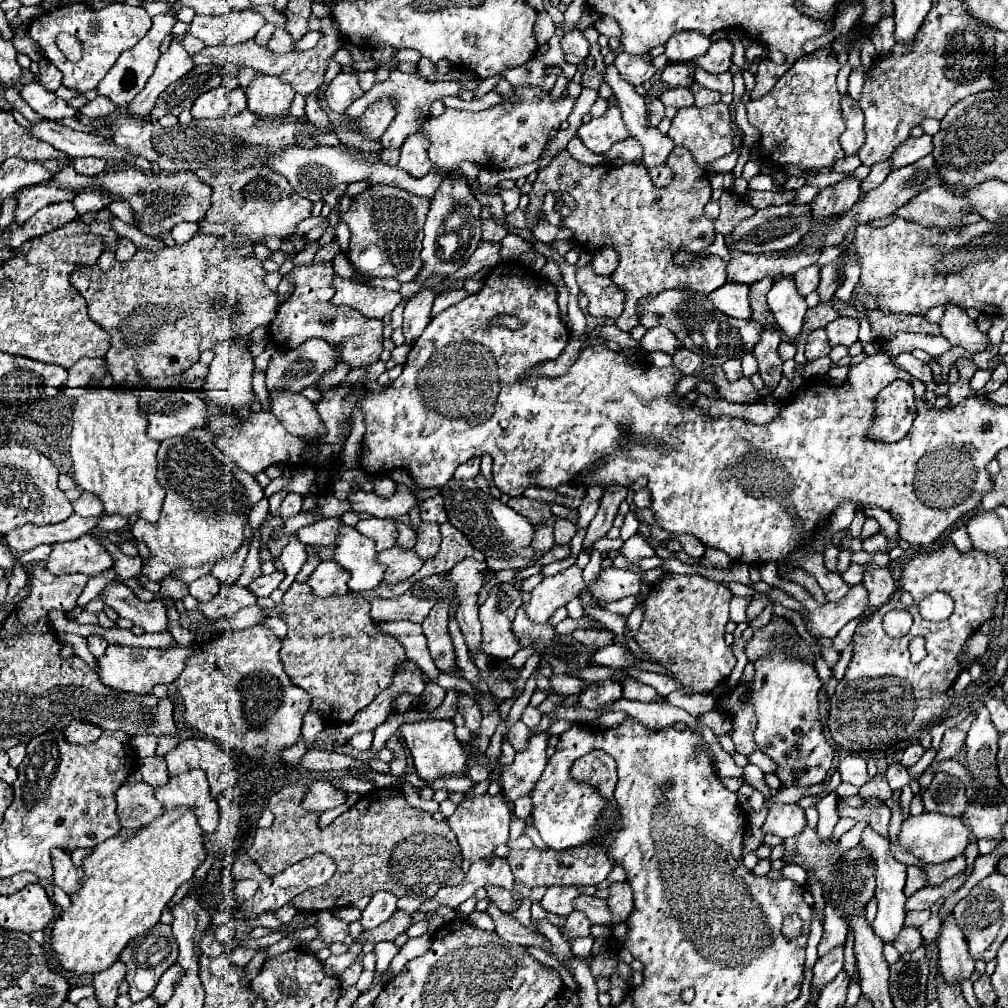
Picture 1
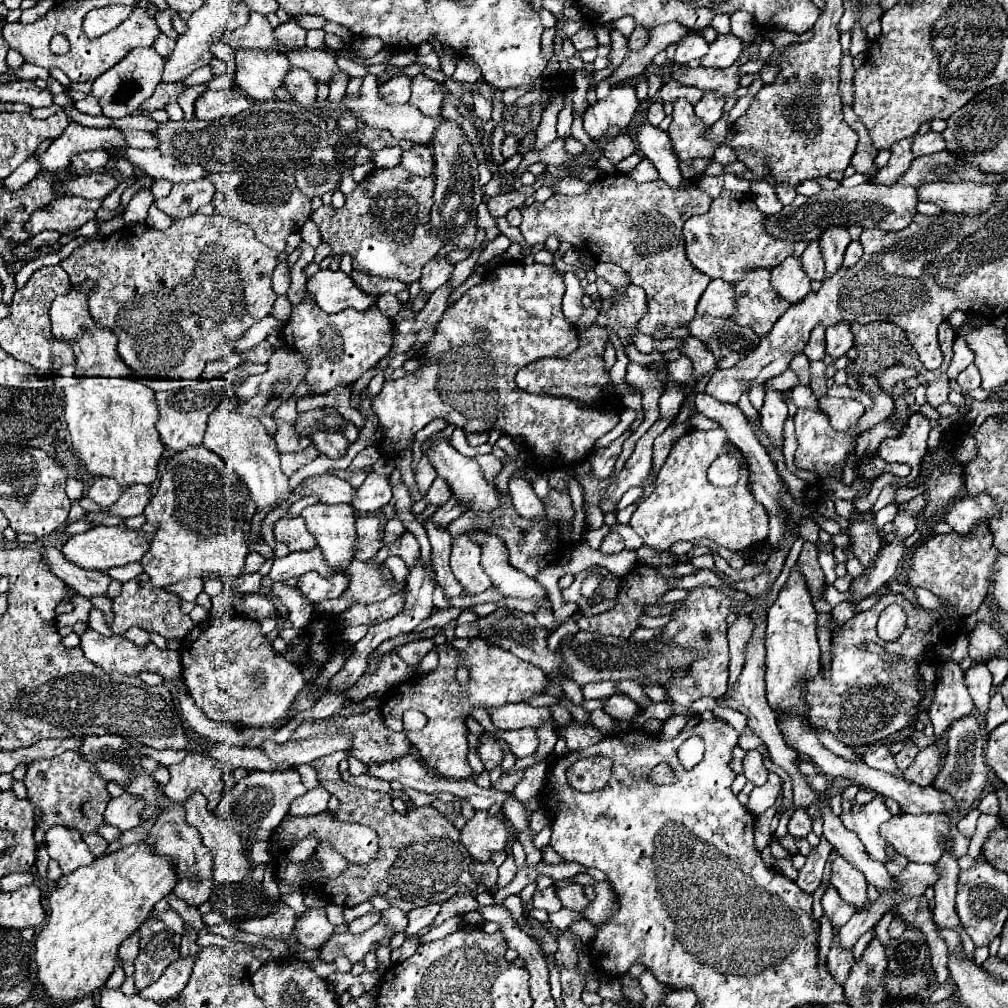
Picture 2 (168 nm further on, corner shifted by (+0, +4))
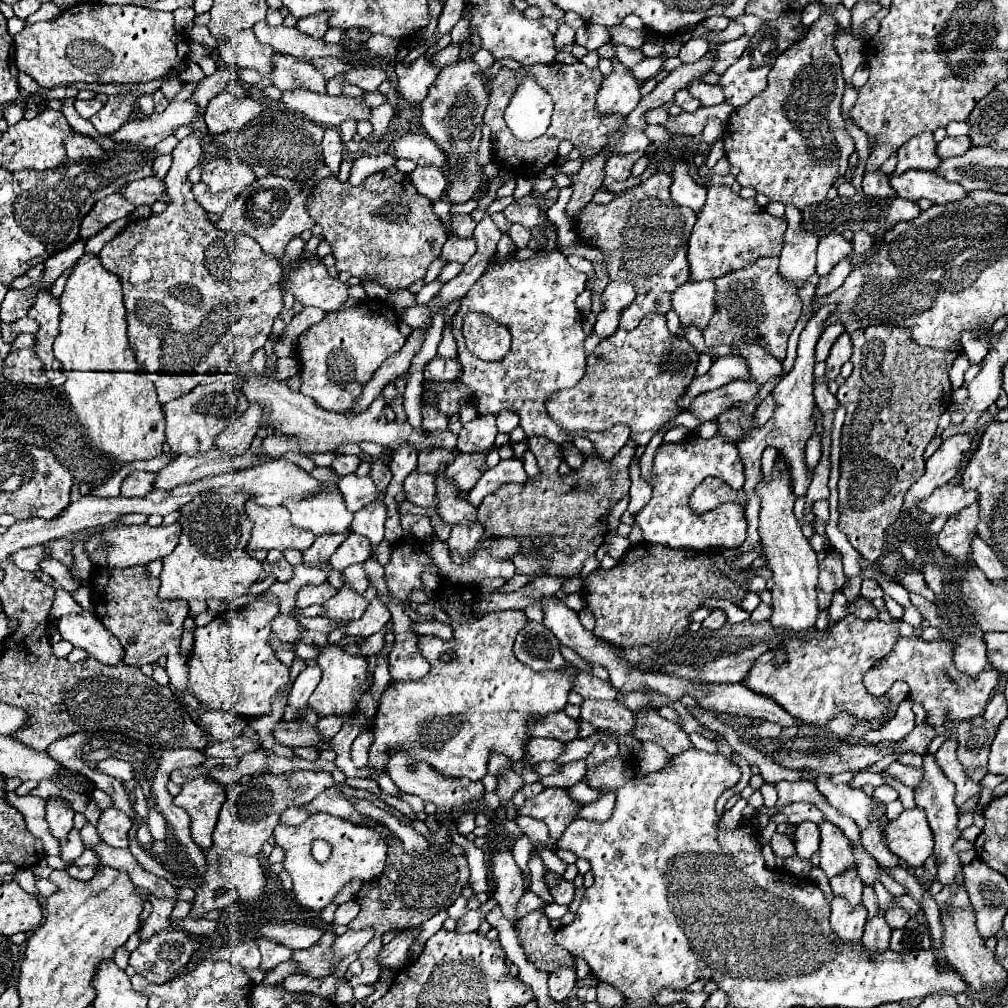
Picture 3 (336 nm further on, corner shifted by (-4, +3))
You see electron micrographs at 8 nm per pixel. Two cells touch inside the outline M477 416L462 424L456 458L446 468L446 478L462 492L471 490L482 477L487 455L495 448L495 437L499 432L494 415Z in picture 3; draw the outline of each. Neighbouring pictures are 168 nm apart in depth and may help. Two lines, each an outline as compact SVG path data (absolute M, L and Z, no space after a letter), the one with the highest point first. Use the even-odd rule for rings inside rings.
M477 415L472 421L463 423L457 441L457 452L477 453L494 446L499 432L494 415Z
M495 446L489 450L477 453L460 453L457 452L454 462L446 468L446 478L454 482L458 490L469 491L482 477L487 455Z

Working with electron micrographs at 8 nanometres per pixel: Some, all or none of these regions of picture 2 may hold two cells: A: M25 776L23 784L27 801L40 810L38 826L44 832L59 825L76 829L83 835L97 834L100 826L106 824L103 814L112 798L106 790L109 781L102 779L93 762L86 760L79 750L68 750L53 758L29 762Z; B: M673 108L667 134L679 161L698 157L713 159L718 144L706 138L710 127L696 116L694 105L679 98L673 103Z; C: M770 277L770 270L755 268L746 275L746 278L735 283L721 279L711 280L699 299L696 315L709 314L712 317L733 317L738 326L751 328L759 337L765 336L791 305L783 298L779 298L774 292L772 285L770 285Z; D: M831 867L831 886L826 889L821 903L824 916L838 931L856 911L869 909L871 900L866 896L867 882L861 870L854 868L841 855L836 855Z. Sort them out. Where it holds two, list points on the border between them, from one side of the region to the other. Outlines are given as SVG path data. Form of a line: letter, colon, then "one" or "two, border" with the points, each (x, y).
A: one
B: one
C: two, border (733, 283), (735, 303), (733, 316)
D: two, border (831, 884), (837, 893), (857, 910)

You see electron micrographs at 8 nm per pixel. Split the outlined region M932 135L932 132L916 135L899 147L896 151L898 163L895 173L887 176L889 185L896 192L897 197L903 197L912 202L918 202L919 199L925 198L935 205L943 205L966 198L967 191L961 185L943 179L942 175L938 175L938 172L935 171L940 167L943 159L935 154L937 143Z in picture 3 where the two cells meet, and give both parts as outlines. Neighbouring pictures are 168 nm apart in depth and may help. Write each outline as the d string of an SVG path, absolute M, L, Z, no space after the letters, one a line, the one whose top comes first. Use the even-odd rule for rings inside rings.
M932 132L916 135L899 147L896 151L898 163L895 174L908 170L934 171L940 167L943 159L935 154L937 143L932 135Z
M908 170L902 174L890 173L887 177L896 196L912 202L925 198L935 205L943 205L967 196L961 185L943 179L935 170Z

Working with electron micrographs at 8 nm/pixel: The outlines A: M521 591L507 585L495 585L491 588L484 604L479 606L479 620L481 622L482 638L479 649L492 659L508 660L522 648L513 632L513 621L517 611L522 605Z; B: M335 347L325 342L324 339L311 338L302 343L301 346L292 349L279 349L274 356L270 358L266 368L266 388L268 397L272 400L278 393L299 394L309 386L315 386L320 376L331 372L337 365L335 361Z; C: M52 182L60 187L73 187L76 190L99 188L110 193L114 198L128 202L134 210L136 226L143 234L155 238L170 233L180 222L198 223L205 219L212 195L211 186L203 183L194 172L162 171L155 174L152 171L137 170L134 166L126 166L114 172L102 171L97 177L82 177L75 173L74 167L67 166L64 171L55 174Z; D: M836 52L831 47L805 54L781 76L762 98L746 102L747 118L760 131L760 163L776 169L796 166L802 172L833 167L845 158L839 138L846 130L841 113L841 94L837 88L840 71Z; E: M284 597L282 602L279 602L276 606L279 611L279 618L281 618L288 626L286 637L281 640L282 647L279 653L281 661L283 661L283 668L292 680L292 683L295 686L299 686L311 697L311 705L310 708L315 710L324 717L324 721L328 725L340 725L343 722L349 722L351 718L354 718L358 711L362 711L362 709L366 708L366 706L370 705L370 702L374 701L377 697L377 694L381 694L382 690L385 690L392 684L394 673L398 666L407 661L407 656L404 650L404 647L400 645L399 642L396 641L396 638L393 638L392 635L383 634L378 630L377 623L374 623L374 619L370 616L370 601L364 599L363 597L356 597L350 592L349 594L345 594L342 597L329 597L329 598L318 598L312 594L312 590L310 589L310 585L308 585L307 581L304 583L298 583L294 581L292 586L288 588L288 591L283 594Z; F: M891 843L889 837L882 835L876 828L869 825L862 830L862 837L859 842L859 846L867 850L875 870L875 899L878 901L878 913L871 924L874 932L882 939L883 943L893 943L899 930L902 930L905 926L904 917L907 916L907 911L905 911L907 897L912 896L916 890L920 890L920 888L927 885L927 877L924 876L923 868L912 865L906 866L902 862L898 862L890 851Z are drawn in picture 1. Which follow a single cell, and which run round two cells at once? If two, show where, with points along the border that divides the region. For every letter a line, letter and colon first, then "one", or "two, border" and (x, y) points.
A: one
B: one
C: one
D: one
E: one
F: two, border (907, 866), (905, 868), (905, 879), (902, 889), (906, 897)

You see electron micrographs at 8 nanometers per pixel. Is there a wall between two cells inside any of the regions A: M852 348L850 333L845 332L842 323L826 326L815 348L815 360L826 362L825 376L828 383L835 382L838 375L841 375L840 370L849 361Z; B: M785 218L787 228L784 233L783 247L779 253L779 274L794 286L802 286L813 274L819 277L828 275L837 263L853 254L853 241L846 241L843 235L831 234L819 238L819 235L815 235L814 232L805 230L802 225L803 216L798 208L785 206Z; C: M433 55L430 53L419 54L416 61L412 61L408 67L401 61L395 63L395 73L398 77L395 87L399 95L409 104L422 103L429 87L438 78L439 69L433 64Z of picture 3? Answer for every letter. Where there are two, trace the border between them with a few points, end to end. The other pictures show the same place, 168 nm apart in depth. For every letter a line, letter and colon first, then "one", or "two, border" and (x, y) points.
A: two, border (845, 332), (833, 342), (825, 360)
B: two, border (819, 238), (816, 246), (815, 273)
C: one

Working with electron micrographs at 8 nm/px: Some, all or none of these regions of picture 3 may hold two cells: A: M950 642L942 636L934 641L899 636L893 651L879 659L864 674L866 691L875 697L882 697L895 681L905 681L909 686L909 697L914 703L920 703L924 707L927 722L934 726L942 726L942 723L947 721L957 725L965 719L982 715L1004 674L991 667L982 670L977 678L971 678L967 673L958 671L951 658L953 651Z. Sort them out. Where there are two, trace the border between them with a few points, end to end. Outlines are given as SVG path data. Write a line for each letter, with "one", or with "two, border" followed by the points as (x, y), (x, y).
A: one

